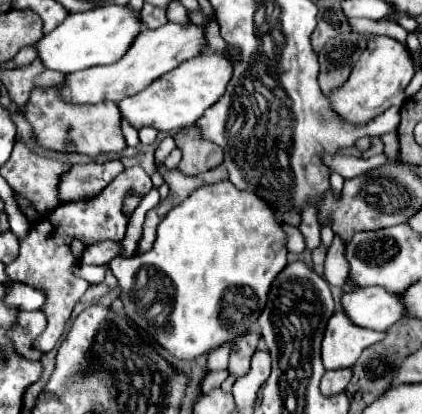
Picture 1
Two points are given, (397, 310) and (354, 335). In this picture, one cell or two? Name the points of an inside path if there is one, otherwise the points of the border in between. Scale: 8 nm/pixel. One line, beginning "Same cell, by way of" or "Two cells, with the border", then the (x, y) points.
Two cells, with the border (343, 309), (349, 315), (349, 318), (352, 319), (353, 324), (357, 324), (357, 326), (362, 326), (363, 328), (370, 328), (376, 331), (386, 331)

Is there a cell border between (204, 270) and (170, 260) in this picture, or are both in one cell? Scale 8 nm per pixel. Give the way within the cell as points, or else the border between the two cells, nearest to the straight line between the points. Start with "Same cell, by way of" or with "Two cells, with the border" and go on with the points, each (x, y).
Same cell, by way of (187, 272)

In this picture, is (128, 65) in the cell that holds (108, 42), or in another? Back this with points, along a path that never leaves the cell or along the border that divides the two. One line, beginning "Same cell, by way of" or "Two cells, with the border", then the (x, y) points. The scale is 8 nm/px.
Two cells, with the border (66, 75), (86, 70), (93, 66), (109, 65), (118, 62), (123, 56), (126, 56), (131, 44), (142, 32), (143, 27)

